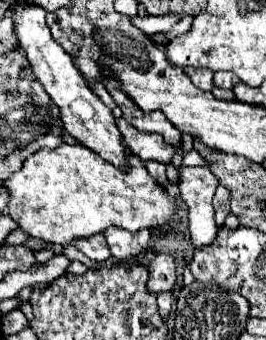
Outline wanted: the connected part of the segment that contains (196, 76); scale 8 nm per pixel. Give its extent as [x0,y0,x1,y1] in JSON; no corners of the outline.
[184,67,212,91]

